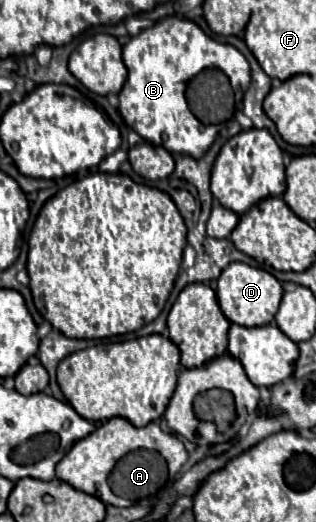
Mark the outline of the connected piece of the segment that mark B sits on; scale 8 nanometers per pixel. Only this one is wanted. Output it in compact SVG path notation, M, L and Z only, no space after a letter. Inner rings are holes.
M178 16L165 17L155 22L153 27L131 37L125 45L125 67L129 77L119 93L119 113L125 123L147 143L161 145L169 153L183 153L193 159L201 159L205 155L213 145L220 126L199 123L195 121L195 115L187 111L187 101L183 99L187 79L197 75L201 69L217 67L229 77L237 103L243 101L243 93L251 81L249 63L233 45L217 43L205 35L197 23Z

